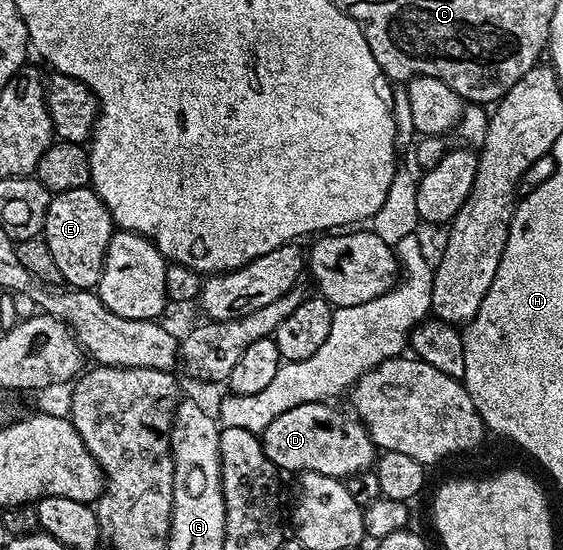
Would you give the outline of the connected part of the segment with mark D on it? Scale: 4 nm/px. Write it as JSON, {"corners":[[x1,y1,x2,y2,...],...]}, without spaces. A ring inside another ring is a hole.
{"corners":[[319,407,313,410,315,411,311,414,301,409,281,413,261,433,263,452,268,455,276,468,283,470,284,467,285,470,291,471,299,467,298,469,313,470,342,480,339,471,345,471,351,477,356,474,351,467,359,473,365,467,372,466,377,455,377,448,362,426,357,425,355,429,347,431,323,427,319,424,323,420,327,423,331,422,335,417,334,413,327,409,321,411]]}

